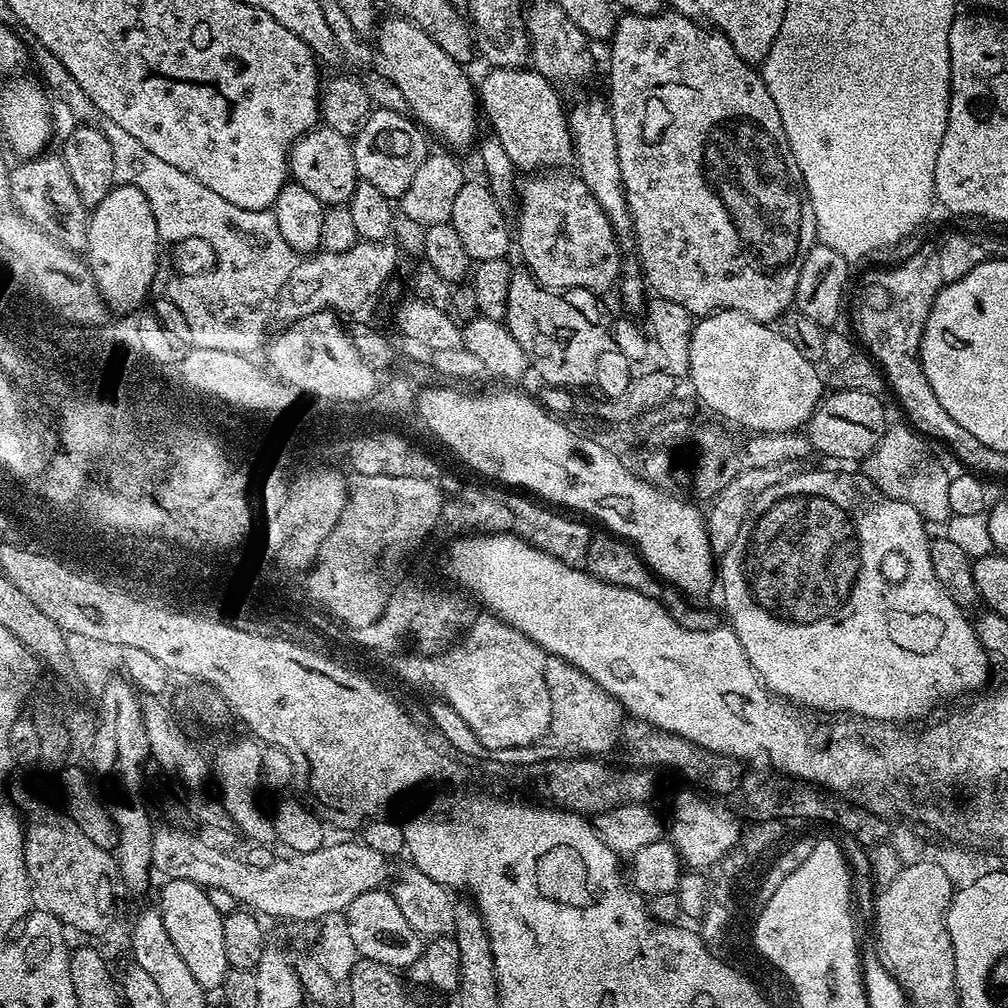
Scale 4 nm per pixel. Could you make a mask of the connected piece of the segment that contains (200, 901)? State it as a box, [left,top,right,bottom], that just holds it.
[158,880,230,990]

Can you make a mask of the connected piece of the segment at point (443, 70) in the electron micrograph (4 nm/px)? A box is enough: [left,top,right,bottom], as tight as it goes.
[374,14,478,148]

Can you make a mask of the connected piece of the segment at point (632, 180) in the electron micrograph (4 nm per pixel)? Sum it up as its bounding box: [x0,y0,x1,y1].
[606,10,818,325]

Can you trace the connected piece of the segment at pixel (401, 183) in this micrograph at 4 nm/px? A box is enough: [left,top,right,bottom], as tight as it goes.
[352,108,430,196]

